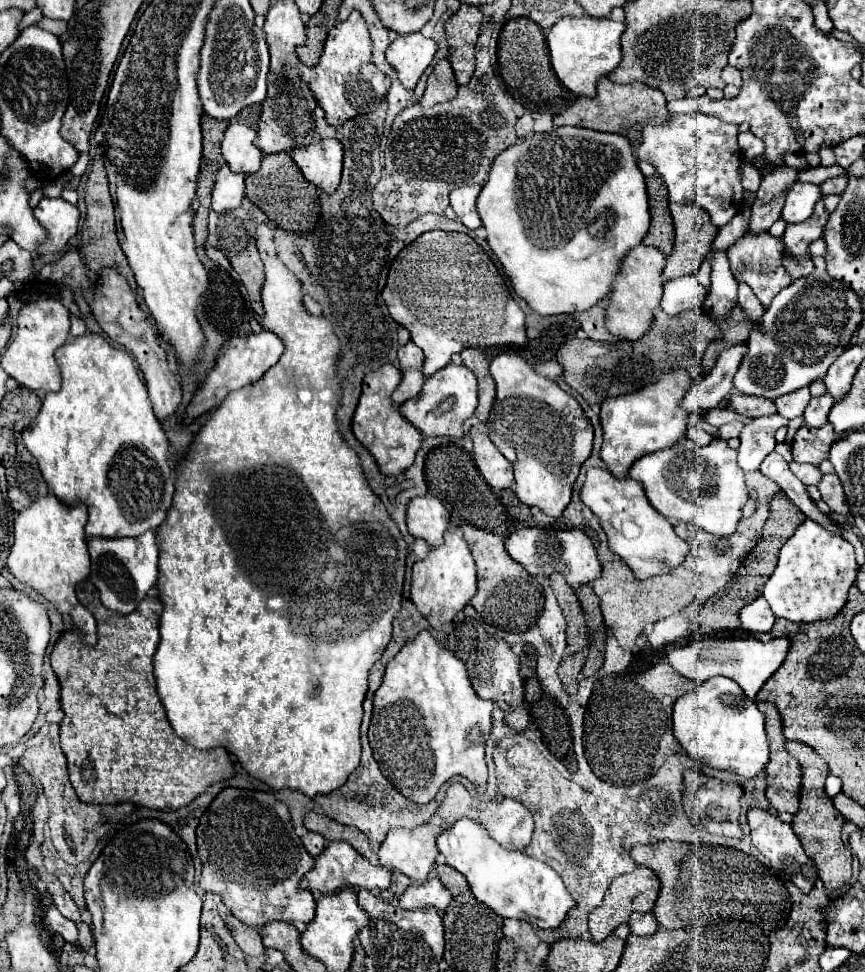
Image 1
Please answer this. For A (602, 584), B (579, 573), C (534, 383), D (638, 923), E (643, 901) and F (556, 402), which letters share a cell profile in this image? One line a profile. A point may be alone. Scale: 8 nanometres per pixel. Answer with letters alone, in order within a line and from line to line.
A
B
C F
D
E

